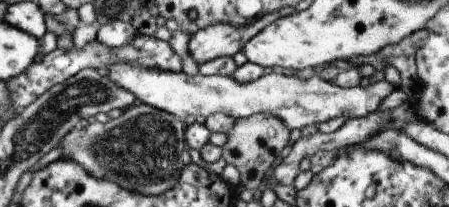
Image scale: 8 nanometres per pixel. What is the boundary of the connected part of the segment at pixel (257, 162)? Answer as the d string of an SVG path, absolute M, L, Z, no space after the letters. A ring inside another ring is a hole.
M261 111L245 118L236 118L226 134L226 143L221 147L223 163L234 165L239 173L239 184L252 191L260 185L266 170L272 167L273 161L279 157L280 151L288 142L288 133L290 130L284 122L271 113Z

